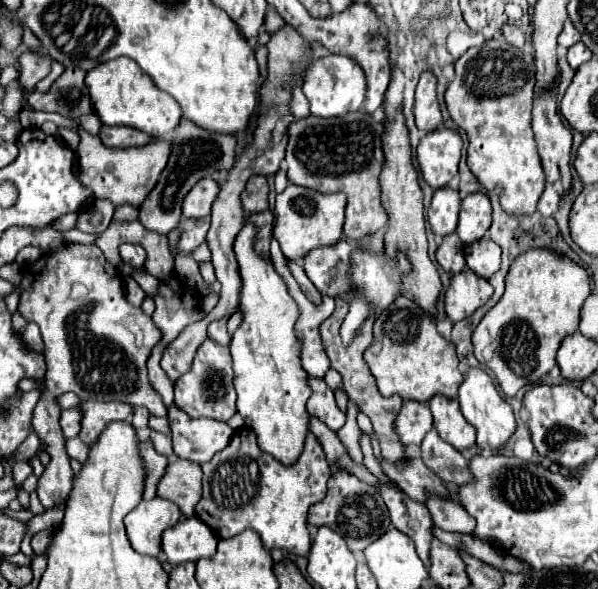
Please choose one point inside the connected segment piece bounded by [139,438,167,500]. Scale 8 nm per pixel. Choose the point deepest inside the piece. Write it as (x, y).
(155, 464)

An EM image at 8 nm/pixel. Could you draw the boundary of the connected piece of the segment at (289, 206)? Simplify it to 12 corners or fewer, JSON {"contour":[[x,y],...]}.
{"contour":[[289,184],[277,194],[273,236],[283,254],[307,252],[343,236],[343,192]]}

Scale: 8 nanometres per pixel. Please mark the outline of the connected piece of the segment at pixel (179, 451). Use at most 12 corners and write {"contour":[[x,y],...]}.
{"contour":[[169,406],[175,454],[209,462],[229,444],[227,422]]}

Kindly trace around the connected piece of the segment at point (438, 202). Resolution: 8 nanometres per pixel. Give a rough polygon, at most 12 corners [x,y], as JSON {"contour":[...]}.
{"contour":[[451,188],[433,194],[427,218],[433,234],[457,228],[461,196]]}

